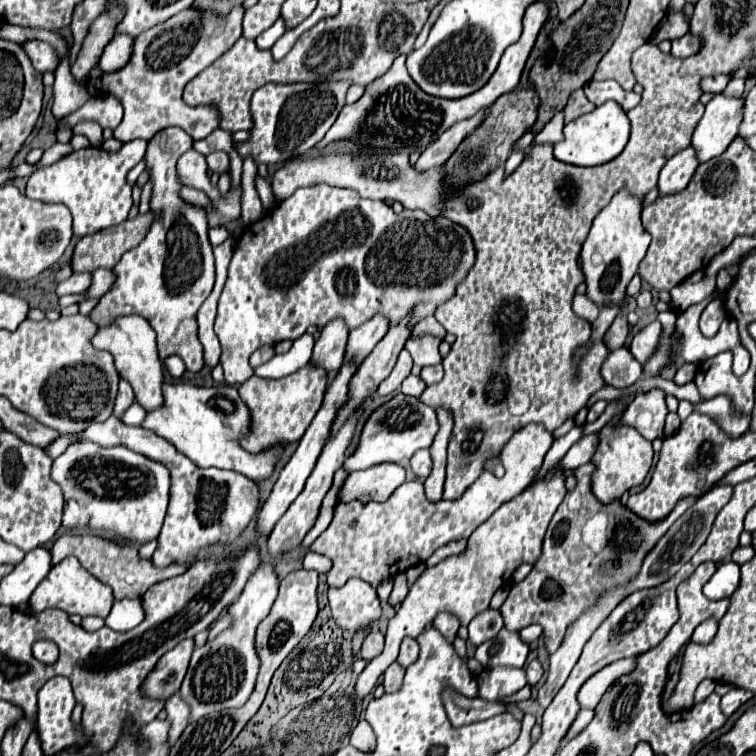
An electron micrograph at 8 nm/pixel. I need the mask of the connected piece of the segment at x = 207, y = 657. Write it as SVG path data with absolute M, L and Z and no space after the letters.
M260 563L258 569L250 575L242 595L228 611L232 615L232 625L230 625L230 615L228 613L222 615L222 619L214 625L214 629L210 629L208 641L218 637L218 633L220 633L220 637L206 643L204 647L194 649L188 673L184 677L182 689L180 689L182 697L176 691L174 695L168 697L166 707L164 707L166 715L168 715L166 719L172 723L170 745L174 741L178 741L178 737L190 723L190 707L192 707L192 721L198 721L200 717L204 717L208 713L214 713L214 711L220 711L226 707L238 707L248 701L248 697L254 689L256 675L258 675L258 657L254 655L254 633L256 633L258 623L268 615L268 611L278 595L278 585L280 585L280 581L278 581L274 567L268 563Z

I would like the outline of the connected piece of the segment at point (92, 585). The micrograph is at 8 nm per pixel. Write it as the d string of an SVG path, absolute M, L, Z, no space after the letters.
M68 557L64 561L60 561L56 567L50 569L48 577L34 590L34 595L30 597L30 609L32 613L40 613L48 607L54 609L62 609L68 615L80 615L80 617L88 617L88 615L98 615L98 617L108 617L112 605L114 605L114 597L112 597L112 589L108 585L104 585L102 581L98 581L94 575L90 575L76 557Z

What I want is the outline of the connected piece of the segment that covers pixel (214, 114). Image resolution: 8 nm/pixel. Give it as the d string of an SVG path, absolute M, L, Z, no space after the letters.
M234 7L228 15L216 15L210 11L186 9L170 17L168 21L142 31L134 41L134 55L130 63L102 77L102 93L114 95L126 105L122 123L114 129L114 139L128 143L134 139L150 141L158 131L166 127L180 127L192 139L202 139L210 131L219 128L220 114L214 105L190 107L182 101L184 83L194 79L202 69L224 55L242 35L244 7Z

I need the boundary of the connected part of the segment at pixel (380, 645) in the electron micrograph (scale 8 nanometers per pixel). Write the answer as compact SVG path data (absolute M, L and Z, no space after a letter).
M374 629L374 631L366 637L366 641L364 641L362 651L360 651L360 657L362 657L364 661L372 661L374 657L378 657L378 655L382 653L382 649L384 649L384 635L382 635L378 629Z

